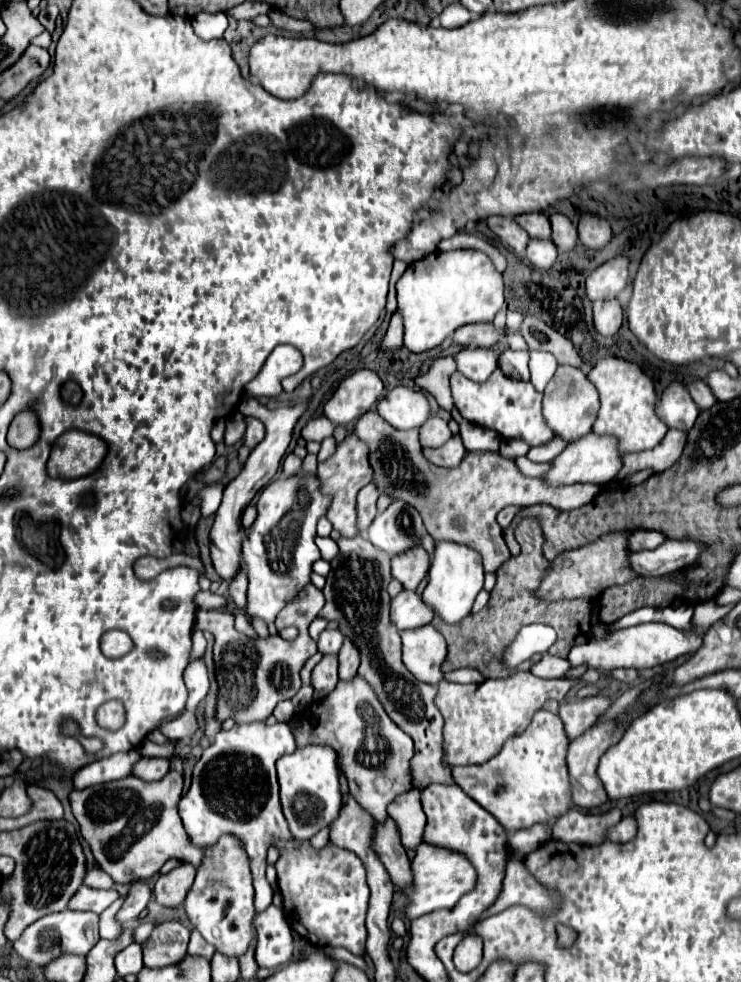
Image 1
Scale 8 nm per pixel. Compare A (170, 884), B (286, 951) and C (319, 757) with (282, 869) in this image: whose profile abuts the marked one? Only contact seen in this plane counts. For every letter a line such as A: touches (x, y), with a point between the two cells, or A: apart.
A: apart
B: touches (286, 918)
C: touches (300, 840)

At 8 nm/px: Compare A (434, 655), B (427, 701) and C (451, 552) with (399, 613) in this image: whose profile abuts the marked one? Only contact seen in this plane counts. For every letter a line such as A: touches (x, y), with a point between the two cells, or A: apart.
A: touches (416, 628)
B: touches (389, 617)
C: touches (426, 605)

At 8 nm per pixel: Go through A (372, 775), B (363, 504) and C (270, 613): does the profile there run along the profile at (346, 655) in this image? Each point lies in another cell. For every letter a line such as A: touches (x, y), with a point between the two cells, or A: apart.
A: touches (349, 679)
B: apart
C: apart

